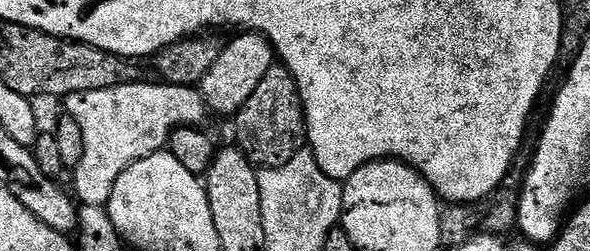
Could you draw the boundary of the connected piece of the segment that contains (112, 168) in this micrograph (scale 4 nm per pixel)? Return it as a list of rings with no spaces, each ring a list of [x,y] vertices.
[[[154,82],[126,83],[113,89],[97,89],[66,96],[66,114],[71,115],[77,125],[81,125],[81,133],[85,136],[83,159],[73,169],[73,195],[80,204],[88,207],[106,205],[117,177],[121,177],[129,165],[164,150],[170,144],[171,134],[178,127],[195,127],[209,115],[202,90]]]

